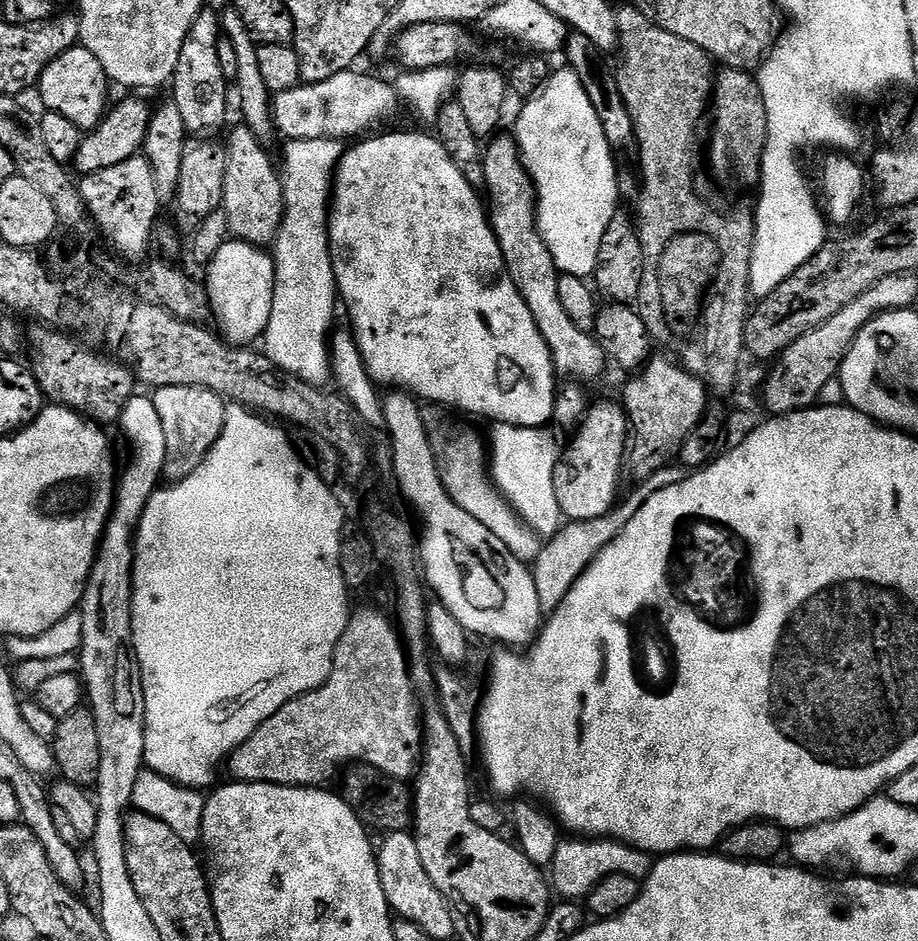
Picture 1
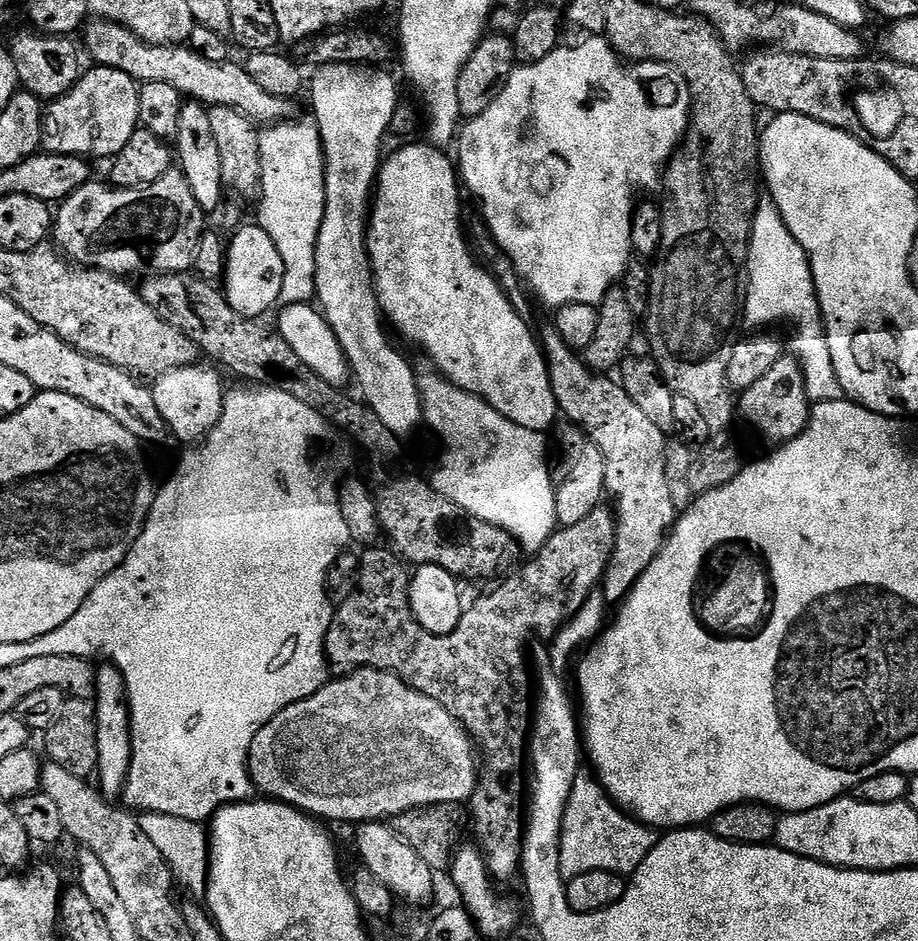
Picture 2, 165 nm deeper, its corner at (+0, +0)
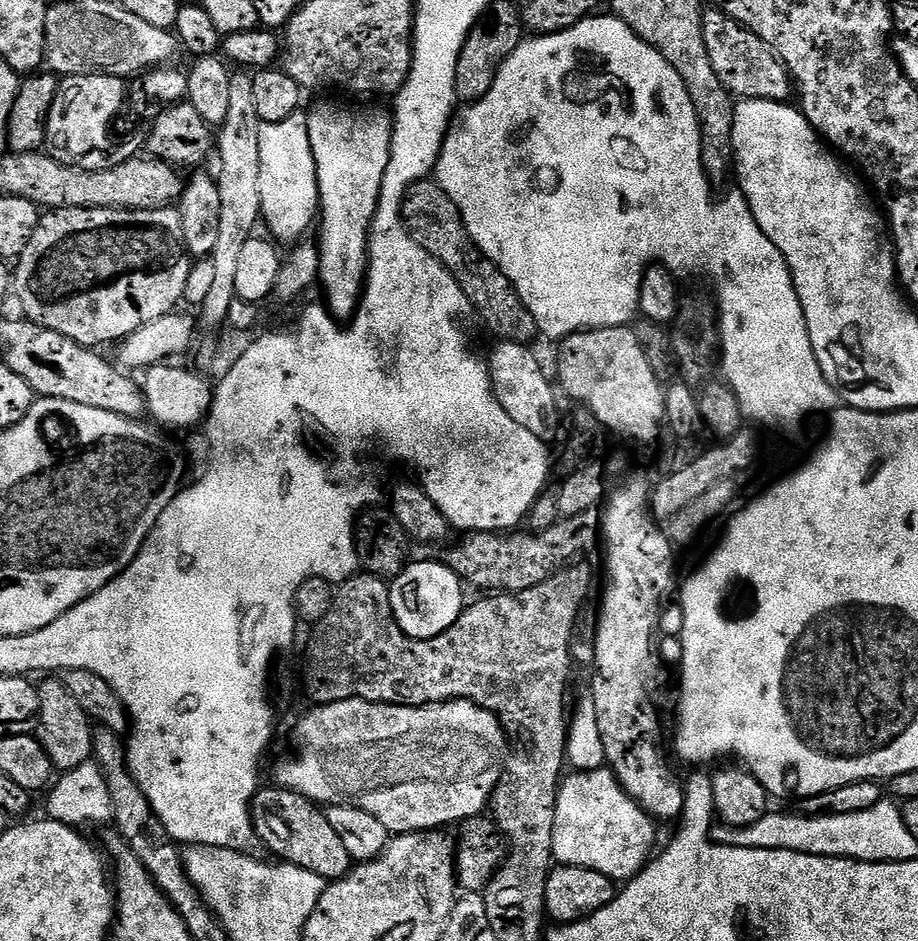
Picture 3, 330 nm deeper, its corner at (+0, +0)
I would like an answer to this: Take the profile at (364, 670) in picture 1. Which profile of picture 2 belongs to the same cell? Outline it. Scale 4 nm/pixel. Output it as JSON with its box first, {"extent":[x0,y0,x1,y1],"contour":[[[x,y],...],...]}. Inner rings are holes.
{"extent":[248,668,478,826],"contour":[[[358,668],[339,678],[329,679],[310,698],[286,706],[258,730],[248,751],[248,775],[257,793],[321,821],[341,820],[351,826],[384,822],[415,808],[471,801],[478,775],[478,749],[467,730],[434,698],[415,692],[392,672],[373,668]]]}

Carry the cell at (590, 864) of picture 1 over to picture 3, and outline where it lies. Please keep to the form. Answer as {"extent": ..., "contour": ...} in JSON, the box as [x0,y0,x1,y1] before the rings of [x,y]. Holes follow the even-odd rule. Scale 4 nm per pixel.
{"extent":[553,768,658,882],"contour":[[[610,768],[569,774],[561,781],[556,795],[553,859],[559,865],[597,870],[617,882],[631,880],[651,857],[658,827],[655,819],[626,794]]]}

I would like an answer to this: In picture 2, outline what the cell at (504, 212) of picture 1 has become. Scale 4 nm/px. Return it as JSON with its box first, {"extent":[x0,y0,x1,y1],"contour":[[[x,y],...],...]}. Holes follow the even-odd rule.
{"extent":[542,330,678,606],"contour":[[[548,330],[545,334],[544,340],[542,336],[542,351],[544,353],[544,359],[548,362],[548,377],[550,378],[550,386],[554,390],[554,398],[556,399],[557,409],[561,413],[564,412],[569,421],[573,424],[577,424],[579,428],[584,429],[584,435],[588,437],[591,447],[597,448],[600,451],[600,456],[604,459],[604,468],[602,467],[602,488],[612,501],[610,501],[611,507],[614,509],[614,515],[616,517],[616,548],[612,552],[611,558],[608,560],[608,568],[604,571],[604,579],[602,581],[602,589],[605,594],[607,603],[612,606],[619,605],[627,596],[628,591],[638,582],[638,578],[645,572],[650,566],[650,562],[654,562],[654,558],[660,549],[663,548],[665,540],[668,538],[668,533],[671,532],[673,524],[678,519],[678,507],[676,508],[676,500],[672,497],[672,488],[668,485],[668,456],[664,453],[664,438],[666,438],[666,432],[659,429],[658,426],[654,426],[650,422],[649,418],[646,418],[645,412],[641,411],[640,407],[637,407],[637,403],[630,398],[629,394],[626,394],[626,390],[621,387],[619,383],[614,379],[610,379],[607,375],[597,374],[587,367],[584,360],[578,355],[577,349],[566,346],[566,342],[562,342],[562,338],[557,334],[555,330]]]}

